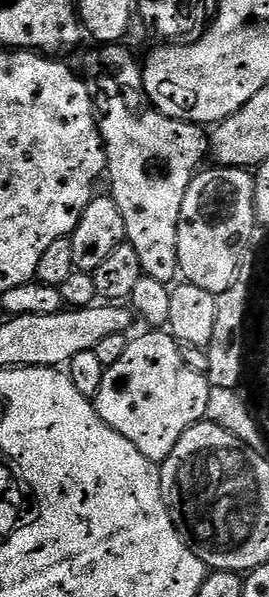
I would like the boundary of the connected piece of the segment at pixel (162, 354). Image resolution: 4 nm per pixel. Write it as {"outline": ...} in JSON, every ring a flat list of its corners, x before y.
{"outline":[[146,330,143,336,130,340,116,366,106,369,100,394,92,403,104,423,124,434,144,458,161,465,176,450,179,438,193,424,206,420,210,390,205,375,184,362,182,348,169,331]]}

